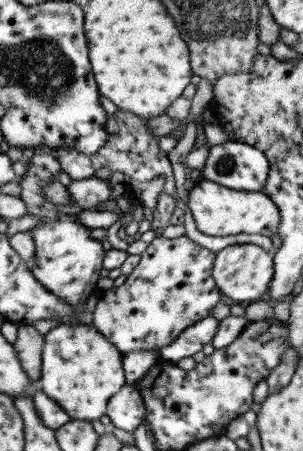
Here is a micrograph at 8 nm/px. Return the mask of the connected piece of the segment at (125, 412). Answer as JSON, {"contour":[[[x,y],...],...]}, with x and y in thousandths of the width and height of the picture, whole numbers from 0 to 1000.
{"contour":[[[406,854],[386,874],[353,887],[350,920],[363,942],[432,958],[475,933],[472,885],[442,854]]]}

